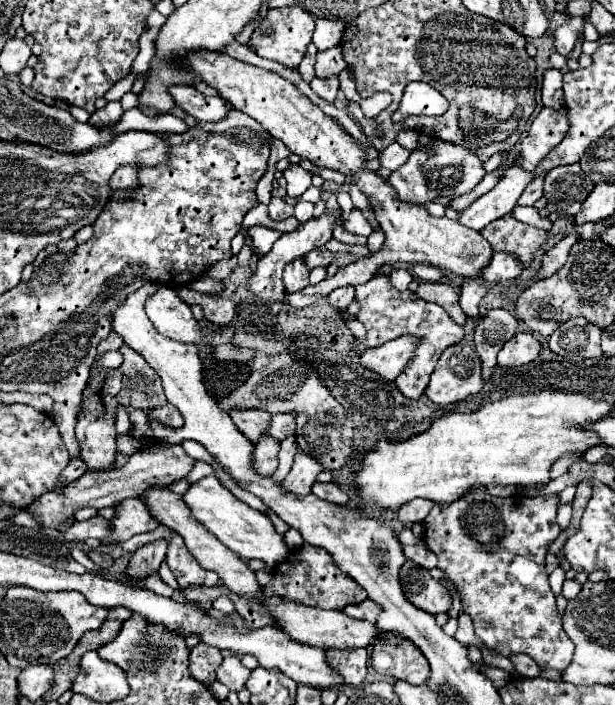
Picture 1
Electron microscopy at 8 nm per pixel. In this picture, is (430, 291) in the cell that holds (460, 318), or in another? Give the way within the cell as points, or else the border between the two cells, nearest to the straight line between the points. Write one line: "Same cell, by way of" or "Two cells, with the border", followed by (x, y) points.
Same cell, by way of (446, 302)

